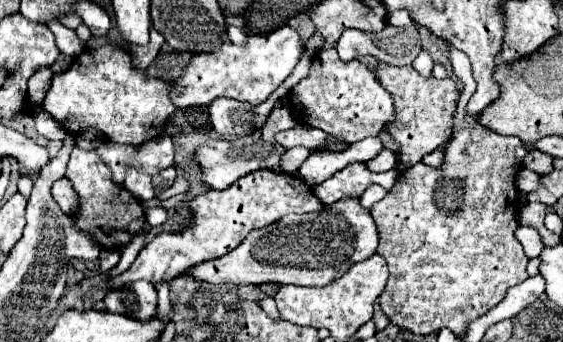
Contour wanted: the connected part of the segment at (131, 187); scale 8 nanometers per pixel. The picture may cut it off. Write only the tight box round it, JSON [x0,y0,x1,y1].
[123,169,155,199]

